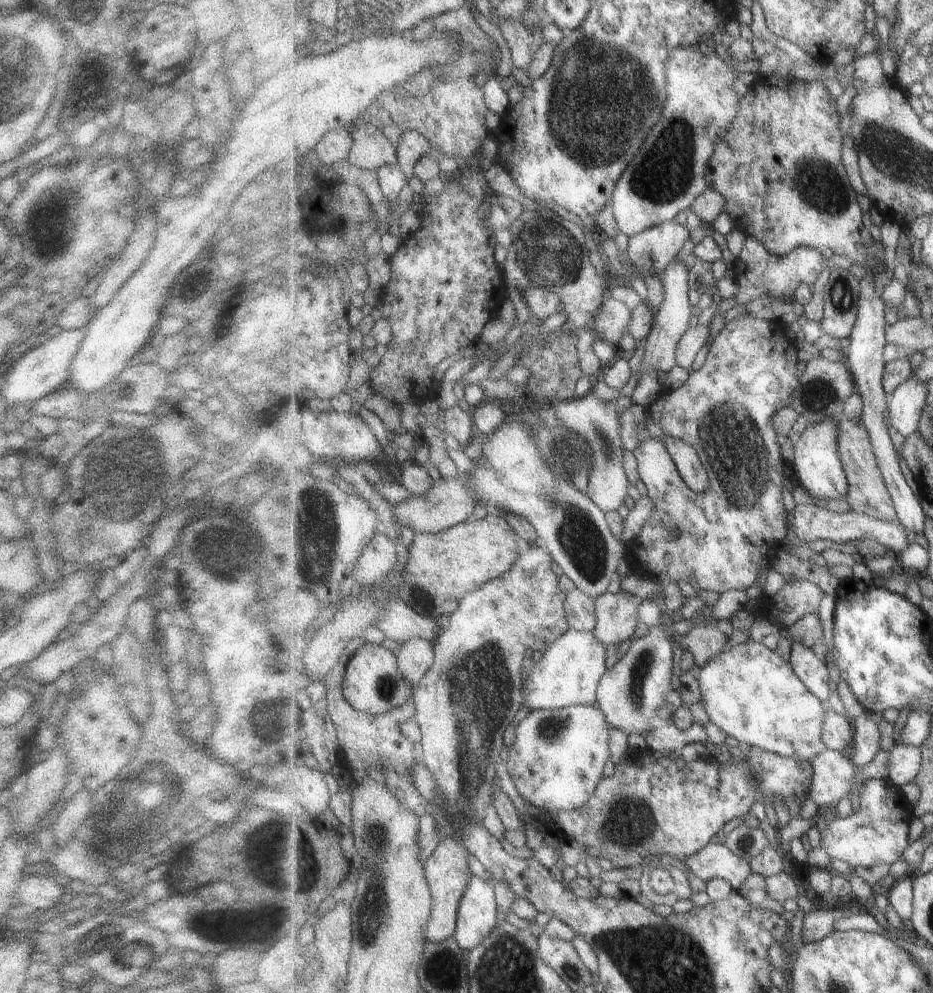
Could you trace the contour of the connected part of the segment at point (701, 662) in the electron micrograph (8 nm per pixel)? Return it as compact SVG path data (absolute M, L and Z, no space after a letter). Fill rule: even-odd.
M697 625L686 635L676 636L674 640L682 649L691 652L695 664L704 667L723 651L727 638L715 625Z

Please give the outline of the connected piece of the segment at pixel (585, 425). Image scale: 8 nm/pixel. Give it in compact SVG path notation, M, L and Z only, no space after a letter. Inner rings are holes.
M589 392L584 397L573 398L570 401L562 401L555 404L555 417L557 423L580 434L592 450L592 469L588 484L588 495L591 500L603 512L613 512L625 502L627 490L629 490L628 473L624 467L623 442L621 442L621 412L619 409L624 406L617 402L614 403L601 401L593 392Z

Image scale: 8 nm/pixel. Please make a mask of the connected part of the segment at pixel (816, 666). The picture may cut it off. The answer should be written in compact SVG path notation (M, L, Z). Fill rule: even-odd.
M803 643L791 644L790 663L800 677L803 684L823 702L827 702L831 690L829 689L829 666L823 658L819 658L811 647Z

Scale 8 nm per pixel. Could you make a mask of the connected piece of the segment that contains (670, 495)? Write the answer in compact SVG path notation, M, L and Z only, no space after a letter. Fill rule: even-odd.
M744 310L739 316L732 321L729 321L723 329L717 334L707 353L707 358L702 364L701 368L695 371L690 371L689 378L676 390L664 390L660 392L659 397L646 408L646 424L649 432L649 437L646 438L634 450L634 455L638 460L639 472L642 482L646 485L647 496L651 498L655 504L651 515L645 520L638 537L632 542L626 543L626 553L624 559L629 563L635 574L641 577L653 578L659 582L659 577L667 575L667 582L669 579L679 582L679 580L689 583L697 589L713 590L718 594L723 594L727 590L747 590L749 586L754 585L753 582L757 580L757 570L759 570L759 562L763 558L773 560L781 553L781 542L787 538L787 524L785 524L785 516L787 516L787 508L783 502L783 468L788 464L783 458L783 452L779 449L782 441L781 437L776 431L773 419L778 412L785 407L791 407L793 402L793 393L795 389L800 386L800 376L802 372L797 370L797 349L795 344L784 333L785 321L783 319L763 319L751 316L747 310ZM672 436L684 440L697 450L701 457L702 463L708 472L711 486L707 492L697 494L691 490L683 477L678 471L677 465L674 463L671 454L667 450L665 443L662 441L663 437ZM676 527L678 534L672 533L670 529Z

